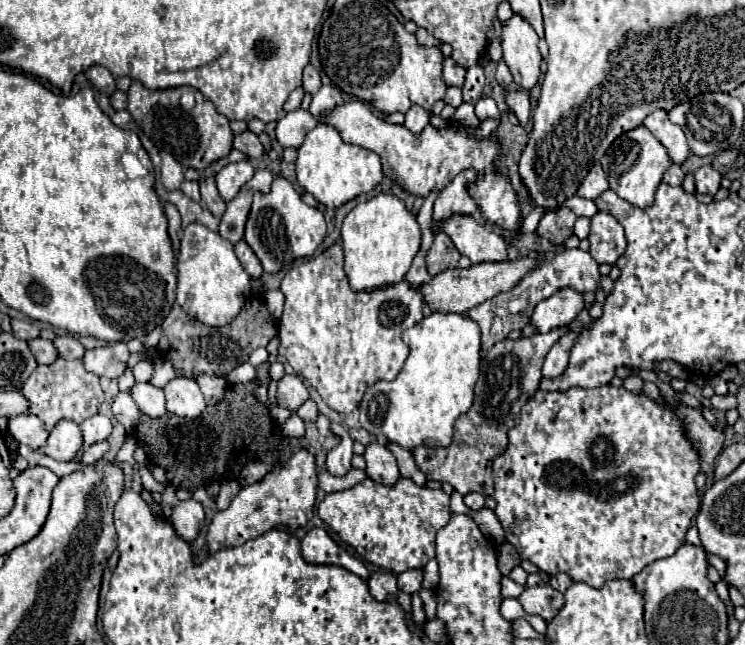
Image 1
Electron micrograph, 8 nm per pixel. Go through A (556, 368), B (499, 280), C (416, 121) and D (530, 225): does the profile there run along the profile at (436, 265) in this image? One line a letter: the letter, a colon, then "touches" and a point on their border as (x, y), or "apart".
A: apart
B: touches (445, 269)
C: apart
D: apart

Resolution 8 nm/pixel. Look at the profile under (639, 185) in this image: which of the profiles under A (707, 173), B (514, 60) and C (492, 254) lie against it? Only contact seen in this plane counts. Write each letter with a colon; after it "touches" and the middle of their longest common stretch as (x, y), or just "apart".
A: apart
B: apart
C: apart

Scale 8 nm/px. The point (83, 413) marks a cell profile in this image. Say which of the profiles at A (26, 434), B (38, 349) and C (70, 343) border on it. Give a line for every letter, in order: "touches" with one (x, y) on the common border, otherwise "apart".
A: touches (40, 420)
B: touches (48, 363)
C: touches (69, 359)

